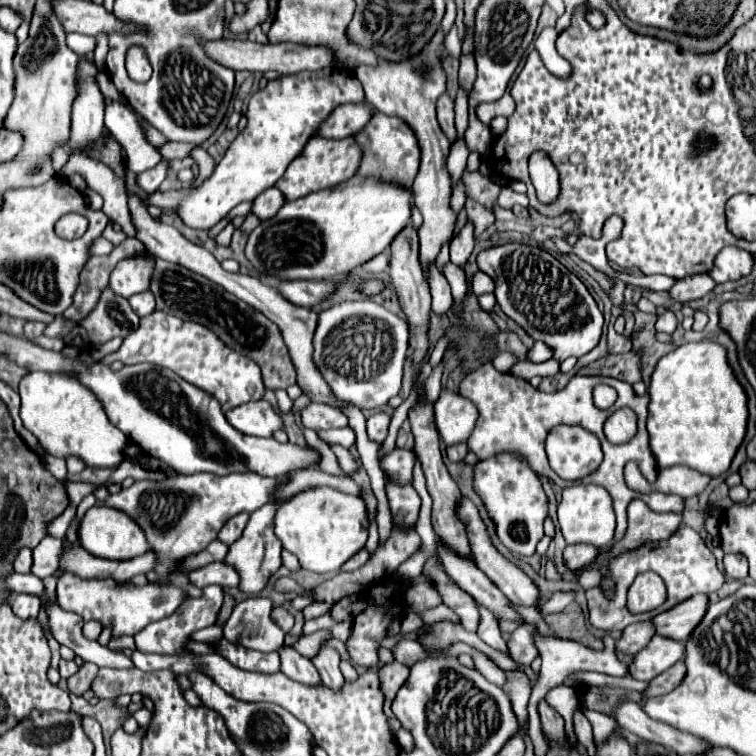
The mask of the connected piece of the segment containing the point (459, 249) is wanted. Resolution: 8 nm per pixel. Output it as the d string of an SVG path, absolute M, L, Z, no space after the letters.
M468 222L456 238L450 242L450 262L452 264L466 264L468 256L472 254L474 248L474 228L472 222Z

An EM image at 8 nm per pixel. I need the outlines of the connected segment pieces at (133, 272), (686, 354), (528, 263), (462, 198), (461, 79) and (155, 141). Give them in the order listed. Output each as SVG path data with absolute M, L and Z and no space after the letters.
M146 252L122 260L114 268L108 286L112 288L114 294L120 294L122 298L130 298L138 292L148 290L150 276L152 276L152 258Z
M690 342L678 346L658 362L648 394L650 414L646 428L660 468L686 464L712 478L730 468L746 436L748 398L728 364L724 346L716 342Z
M528 244L488 248L478 254L478 268L494 280L494 296L502 312L516 320L534 340L548 344L556 352L556 360L562 362L568 356L580 358L598 346L604 326L602 312L580 278L546 250Z
M460 180L458 186L456 186L456 190L454 190L454 194L452 194L450 208L452 208L454 212L460 212L460 210L464 208L464 202L466 202L466 192L464 192L464 184L462 184L462 180Z
M462 56L460 58L458 82L468 93L472 90L474 78L476 78L474 56Z
M139 114L138 118L142 122L142 128L146 132L147 140L154 146L158 147L166 143L168 140L153 126L151 126L145 119L143 119Z

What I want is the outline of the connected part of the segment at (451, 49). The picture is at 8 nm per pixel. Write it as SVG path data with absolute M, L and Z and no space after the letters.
M456 24L450 28L448 36L446 36L446 52L454 58L460 56L460 46L462 46L462 40L458 38L458 32L456 32Z

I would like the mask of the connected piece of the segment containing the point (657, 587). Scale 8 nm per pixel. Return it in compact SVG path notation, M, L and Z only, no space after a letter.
M644 572L636 576L634 584L628 590L627 608L632 614L648 612L658 608L666 598L664 582L658 574Z

